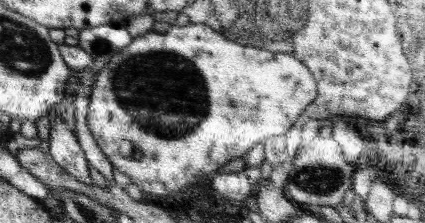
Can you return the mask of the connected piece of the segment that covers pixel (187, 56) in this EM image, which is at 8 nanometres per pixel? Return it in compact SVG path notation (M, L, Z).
M186 24L185 26L171 26L166 32L149 31L148 33L133 37L133 40L118 50L95 75L92 85L91 102L87 111L87 126L107 160L131 178L141 191L159 196L180 195L183 190L198 183L196 176L200 174L204 179L214 175L219 168L227 162L243 157L248 150L257 144L268 142L277 134L285 134L299 116L311 105L317 96L316 80L311 71L298 58L289 54L273 54L259 48L245 48L221 36L219 32L211 30L205 24Z

